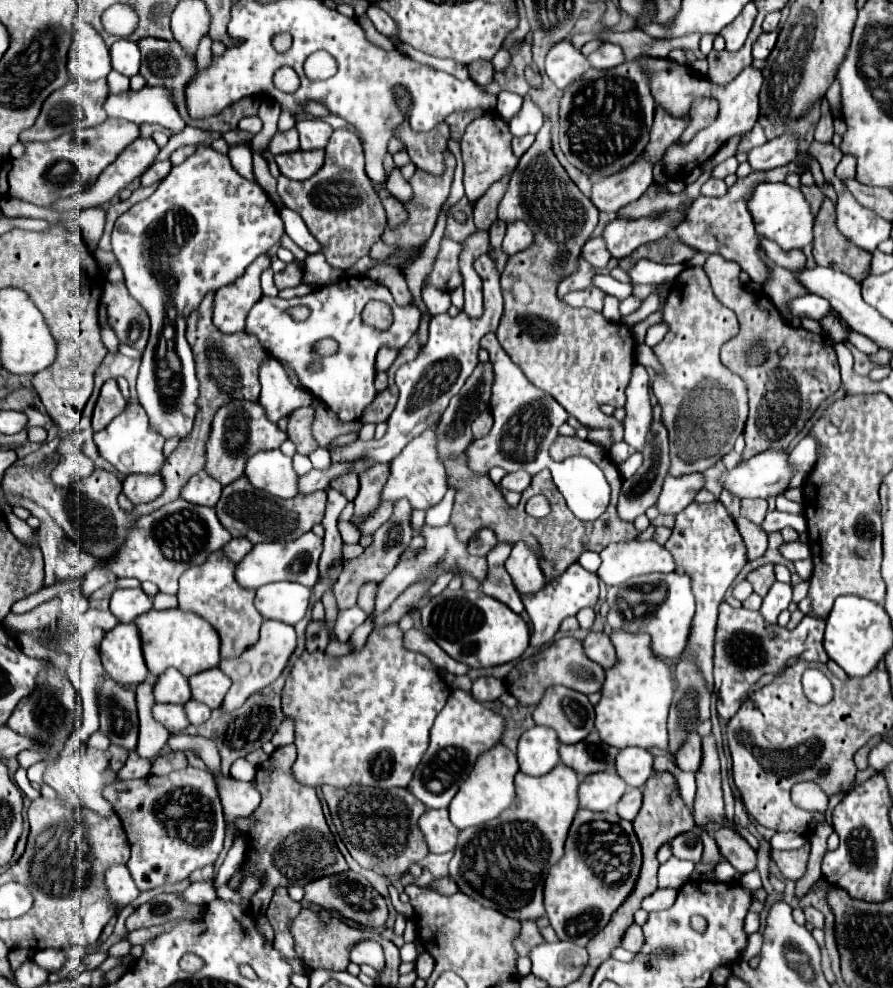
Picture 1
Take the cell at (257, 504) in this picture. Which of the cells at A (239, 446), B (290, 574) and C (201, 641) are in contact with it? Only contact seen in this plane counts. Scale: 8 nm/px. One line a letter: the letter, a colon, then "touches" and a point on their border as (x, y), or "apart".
A: touches (233, 480)
B: touches (282, 541)
C: apart

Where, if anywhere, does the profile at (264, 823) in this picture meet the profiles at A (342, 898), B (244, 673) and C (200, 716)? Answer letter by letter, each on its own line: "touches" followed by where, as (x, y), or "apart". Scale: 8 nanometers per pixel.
A: touches (325, 875)
B: apart
C: apart

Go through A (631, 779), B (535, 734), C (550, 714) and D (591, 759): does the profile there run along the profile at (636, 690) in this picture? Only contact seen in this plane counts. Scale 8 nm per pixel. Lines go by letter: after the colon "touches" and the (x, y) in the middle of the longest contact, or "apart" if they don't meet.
A: touches (636, 746)
B: apart
C: touches (594, 718)
D: touches (604, 741)

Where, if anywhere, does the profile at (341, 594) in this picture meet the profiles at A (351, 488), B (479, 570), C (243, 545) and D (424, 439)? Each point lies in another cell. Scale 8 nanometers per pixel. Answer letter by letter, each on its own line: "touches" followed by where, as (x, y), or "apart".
A: apart
B: touches (390, 571)
C: apart
D: touches (406, 502)

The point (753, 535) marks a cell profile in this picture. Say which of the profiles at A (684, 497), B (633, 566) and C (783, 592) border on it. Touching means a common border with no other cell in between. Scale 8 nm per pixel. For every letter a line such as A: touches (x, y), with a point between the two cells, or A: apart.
A: apart
B: apart
C: apart

